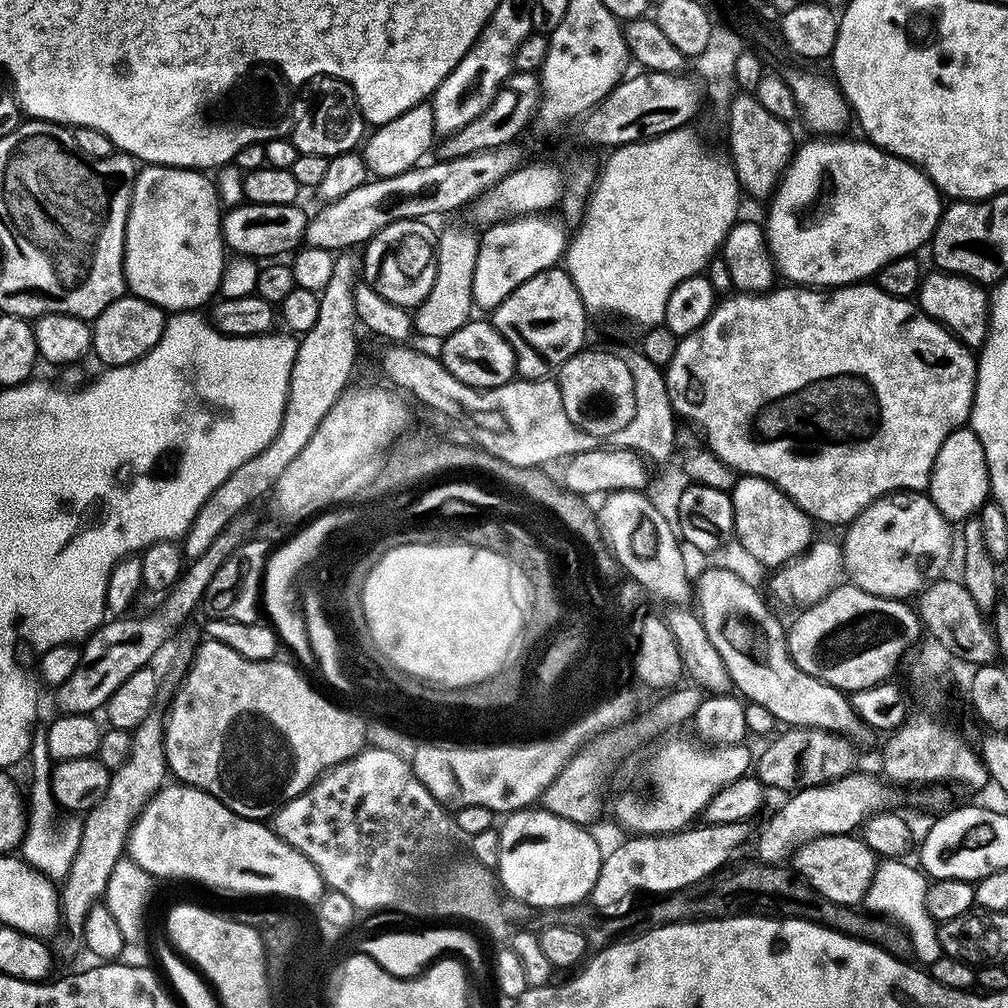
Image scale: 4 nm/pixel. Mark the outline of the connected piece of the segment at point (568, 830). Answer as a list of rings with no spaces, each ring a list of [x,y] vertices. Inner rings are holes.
[[[529,810],[509,815],[499,829],[500,852],[494,869],[506,894],[537,909],[570,908],[591,897],[599,873],[594,871],[600,848],[587,827],[558,818],[543,810]]]

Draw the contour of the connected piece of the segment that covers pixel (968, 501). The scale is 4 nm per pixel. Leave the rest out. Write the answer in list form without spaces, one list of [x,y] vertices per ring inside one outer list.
[[[962,427],[946,438],[942,450],[938,450],[926,492],[932,504],[949,522],[967,522],[985,511],[984,503],[989,503],[992,495],[992,479],[986,450],[982,450],[982,442],[978,442],[978,434],[974,434],[971,427]]]

